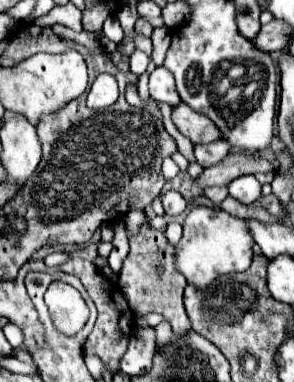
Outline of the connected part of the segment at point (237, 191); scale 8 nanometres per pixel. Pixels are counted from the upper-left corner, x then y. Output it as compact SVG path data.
M253 175L239 177L229 185L229 195L243 205L251 205L261 197L261 183Z

